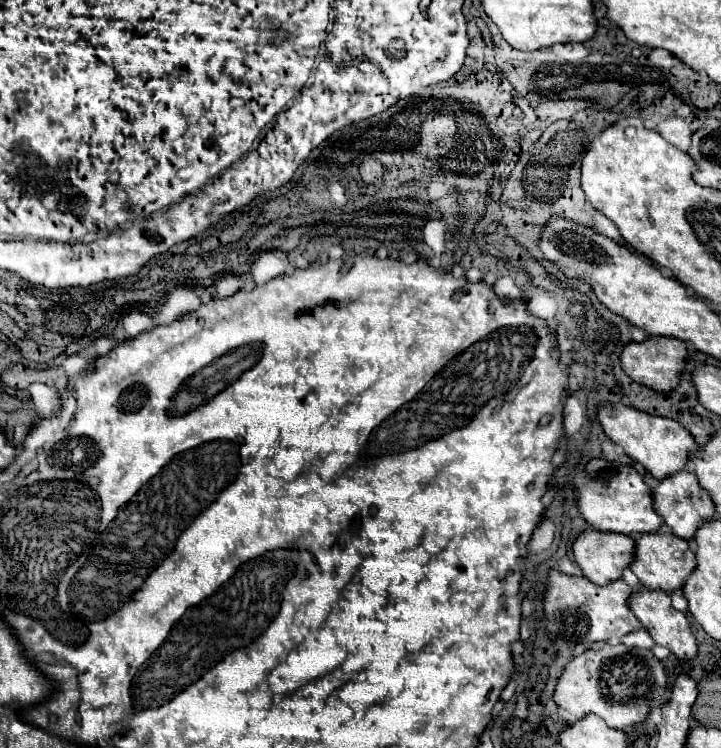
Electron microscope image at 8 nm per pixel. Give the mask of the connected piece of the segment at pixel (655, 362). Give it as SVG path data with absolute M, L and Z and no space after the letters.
M647 337L641 343L627 343L619 355L623 371L635 381L655 391L669 391L677 387L679 373L683 369L683 359L687 355L687 345L675 337Z

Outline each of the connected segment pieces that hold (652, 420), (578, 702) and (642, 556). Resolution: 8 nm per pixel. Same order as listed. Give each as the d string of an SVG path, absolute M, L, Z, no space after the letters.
M599 403L597 405L597 421L603 427L605 435L623 447L623 451L637 463L641 463L655 479L663 479L681 471L687 465L689 451L697 449L693 435L673 419L655 417L635 407L627 407L623 403Z
M623 643L587 649L573 657L557 679L553 701L575 719L585 713L599 715L609 727L629 727L645 721L653 707L667 701L667 677L661 661L649 649L629 649Z
M655 531L655 533L643 533L635 539L635 555L629 569L637 575L637 579L645 587L663 589L671 593L673 589L683 585L683 581L693 571L693 565L695 565L695 553L693 547L689 549L689 541L667 531Z

